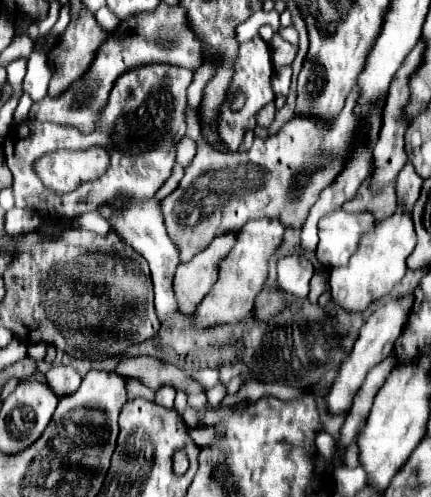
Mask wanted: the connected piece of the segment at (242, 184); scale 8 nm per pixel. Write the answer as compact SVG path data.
M358 86L346 98L336 120L294 114L276 134L266 140L256 138L248 152L222 152L198 142L198 152L180 186L162 200L166 232L180 250L180 264L202 252L212 238L238 232L248 220L278 218L288 228L300 228L318 194L334 182L346 166L346 142L354 130L354 102Z

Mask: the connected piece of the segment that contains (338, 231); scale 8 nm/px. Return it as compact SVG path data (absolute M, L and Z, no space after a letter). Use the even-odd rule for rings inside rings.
M338 210L322 216L318 228L320 240L324 240L324 248L328 248L328 260L334 260L334 264L346 264L358 248L360 236L374 228L374 216L368 212L348 214Z

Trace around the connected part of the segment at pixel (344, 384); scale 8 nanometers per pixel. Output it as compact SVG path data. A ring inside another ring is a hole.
M406 294L406 296L398 298L398 300L388 300L384 306L374 310L372 316L364 322L364 326L360 330L360 338L354 344L354 350L342 360L336 382L330 388L330 394L326 396L326 404L328 404L330 414L338 416L346 408L350 408L352 398L358 392L358 388L362 386L368 370L374 368L378 362L382 362L394 350L394 342L398 340L398 334L402 332L402 326L406 326L406 318L408 318L408 314L412 310L412 304L414 304L414 294Z

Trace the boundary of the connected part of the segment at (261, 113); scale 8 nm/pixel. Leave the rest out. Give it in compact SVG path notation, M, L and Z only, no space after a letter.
M270 102L270 104L266 104L262 110L258 110L258 114L256 114L256 124L262 126L262 128L268 128L268 126L272 124L272 120L274 120L274 114L276 114L276 108L274 108L274 102Z

